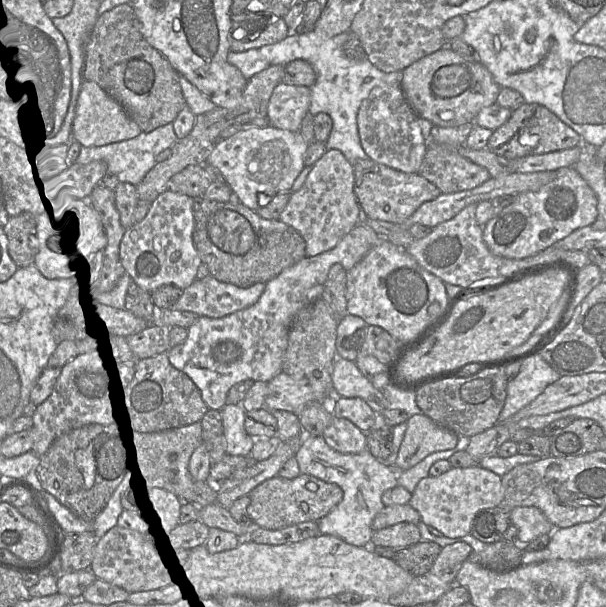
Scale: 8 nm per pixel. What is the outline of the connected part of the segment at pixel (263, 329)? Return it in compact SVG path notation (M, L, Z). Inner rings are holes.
M362 222L333 249L305 257L268 281L259 300L250 307L220 318L200 315L189 327L187 339L169 349L171 363L195 382L210 409L222 410L227 404L227 393L235 383L246 379L269 382L282 372L293 319L303 308L322 298L331 266L341 264L347 272L384 240Z

